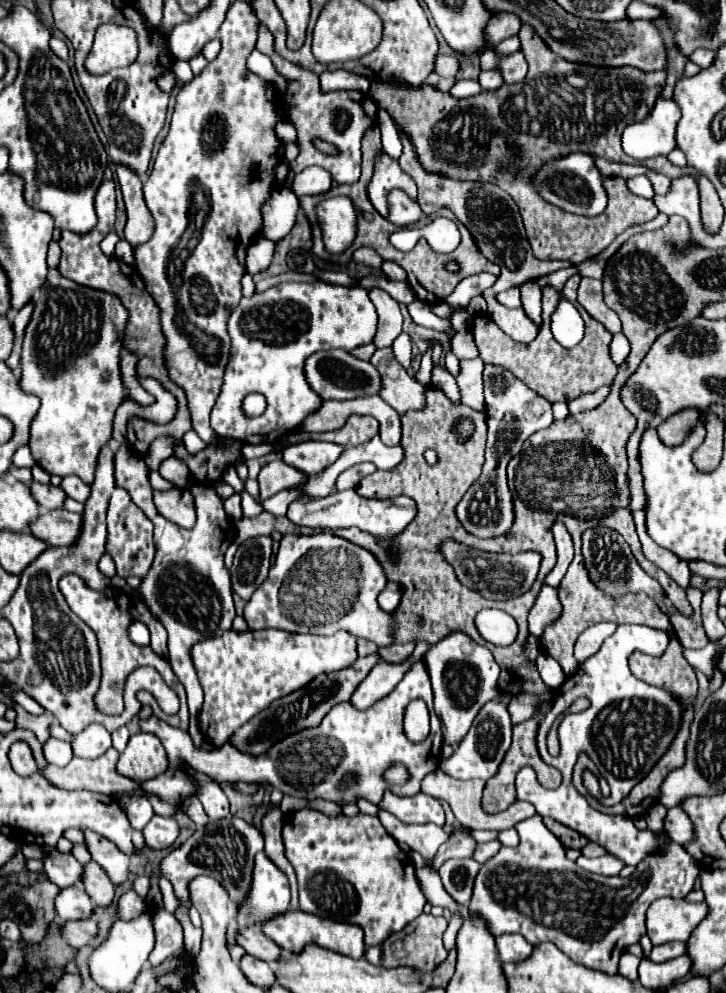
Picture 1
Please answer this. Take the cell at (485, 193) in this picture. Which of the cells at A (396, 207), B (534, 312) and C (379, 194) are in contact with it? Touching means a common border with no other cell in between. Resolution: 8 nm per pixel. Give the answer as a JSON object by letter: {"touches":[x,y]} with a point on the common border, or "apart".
{"A":{"touches":[420,207]},"B":{"touches":[527,280]},"C":{"touches":[410,176]}}

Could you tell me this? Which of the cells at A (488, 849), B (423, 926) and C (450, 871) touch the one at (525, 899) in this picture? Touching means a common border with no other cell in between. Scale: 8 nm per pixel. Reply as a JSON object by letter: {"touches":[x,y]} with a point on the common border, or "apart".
{"A":{"touches":[492,856]},"B":"apart","C":{"touches":[473,884]}}

